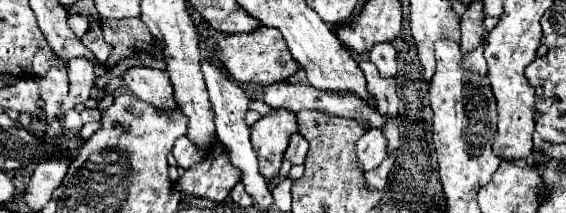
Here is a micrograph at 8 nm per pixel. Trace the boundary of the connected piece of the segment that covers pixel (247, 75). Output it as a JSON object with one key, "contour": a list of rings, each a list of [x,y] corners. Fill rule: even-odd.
{"contour":[[[260,26],[254,32],[226,36],[218,44],[218,58],[236,82],[250,82],[260,86],[282,82],[300,70],[300,64],[296,64],[296,60],[288,52],[288,46],[284,44],[280,32],[268,26]]]}

